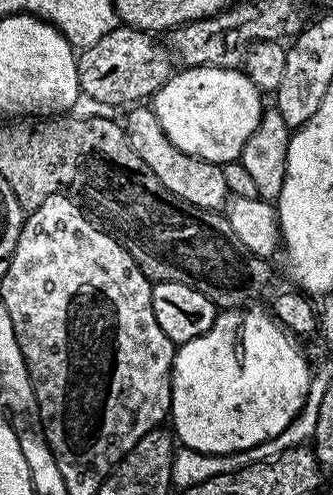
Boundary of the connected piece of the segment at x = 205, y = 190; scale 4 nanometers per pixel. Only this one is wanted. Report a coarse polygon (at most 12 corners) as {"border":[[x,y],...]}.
{"border":[[136,104],[128,143],[178,196],[213,212],[229,201],[217,163],[179,150]]}

